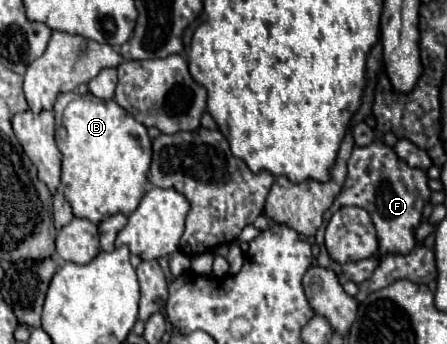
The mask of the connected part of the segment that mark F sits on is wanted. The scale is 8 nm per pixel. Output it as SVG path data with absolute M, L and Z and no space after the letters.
M372 141L366 147L354 147L352 157L348 159L348 179L338 193L334 205L326 213L326 221L344 205L358 205L366 209L372 217L380 239L380 253L400 253L406 255L416 245L414 233L420 225L422 209L430 199L428 175L426 171L408 167L392 147L382 141Z

